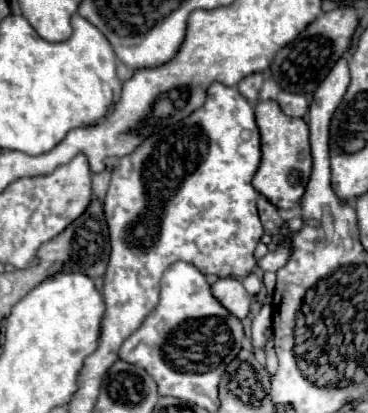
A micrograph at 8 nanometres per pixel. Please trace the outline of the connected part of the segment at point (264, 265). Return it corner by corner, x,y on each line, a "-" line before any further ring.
287,244
287,246
277,246
273,252
267,252
263,258
259,258
259,260
257,260
257,266
259,266
261,270
271,270
271,272
275,272
275,270
279,270
279,268
287,262
289,254
291,254
291,246
289,246
289,244

